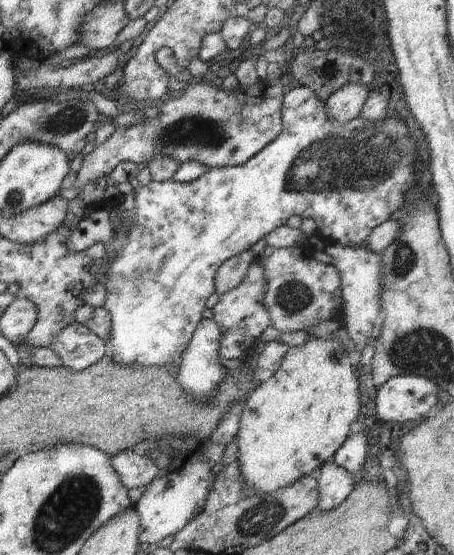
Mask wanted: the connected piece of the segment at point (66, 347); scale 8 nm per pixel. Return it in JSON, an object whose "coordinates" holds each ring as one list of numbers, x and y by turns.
{"coordinates":[[80,323,62,330,56,336,52,350,56,350,62,358,63,367,74,372,82,372,94,366,111,352,107,340,102,340,88,325]]}

